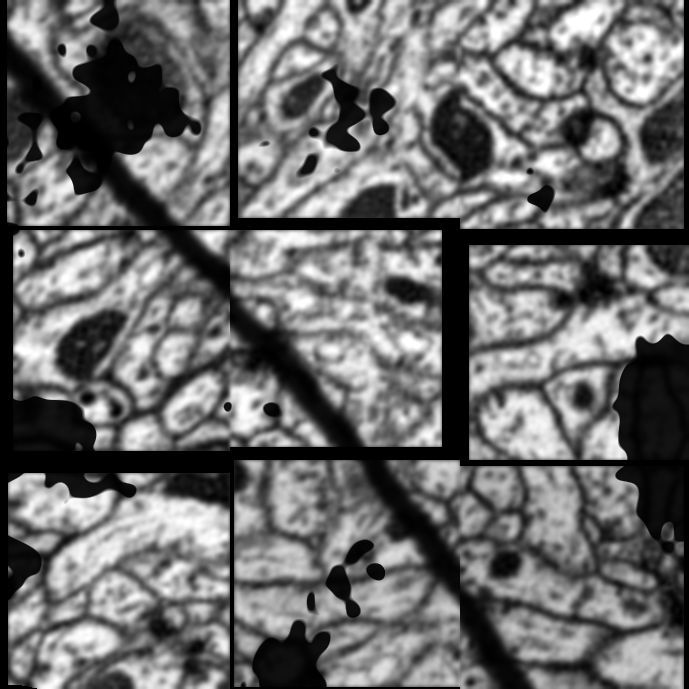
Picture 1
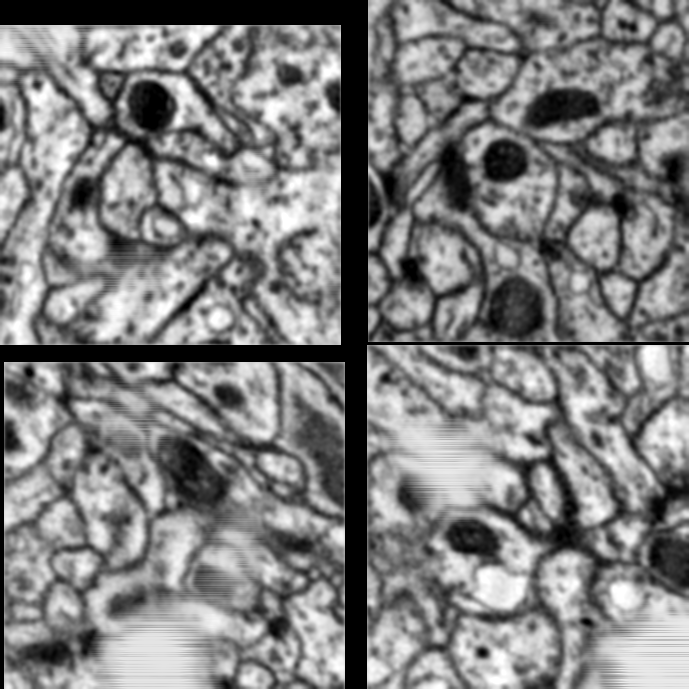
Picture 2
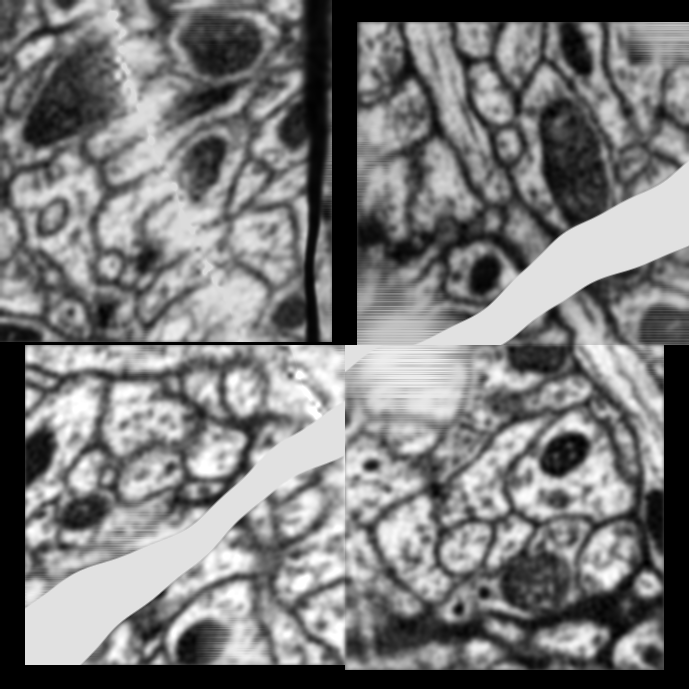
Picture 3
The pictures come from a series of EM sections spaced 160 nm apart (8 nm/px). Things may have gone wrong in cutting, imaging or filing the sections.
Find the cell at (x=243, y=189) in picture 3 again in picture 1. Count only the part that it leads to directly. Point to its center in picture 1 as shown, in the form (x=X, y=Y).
(x=297, y=56)

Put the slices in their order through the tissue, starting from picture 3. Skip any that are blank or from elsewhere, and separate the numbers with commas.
3, 2, 1

